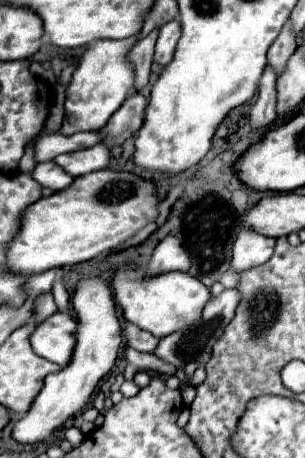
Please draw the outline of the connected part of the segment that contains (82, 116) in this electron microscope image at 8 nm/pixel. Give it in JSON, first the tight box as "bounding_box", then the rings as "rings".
{"bounding_box":[60,37,136,135],"rings":[[[136,37],[122,41],[94,41],[82,55],[78,69],[72,75],[72,81],[66,89],[66,115],[60,127],[62,135],[74,135],[78,131],[98,131],[106,125],[110,115],[122,105],[128,97],[134,83],[132,65],[126,59],[126,53],[136,43]]]}

